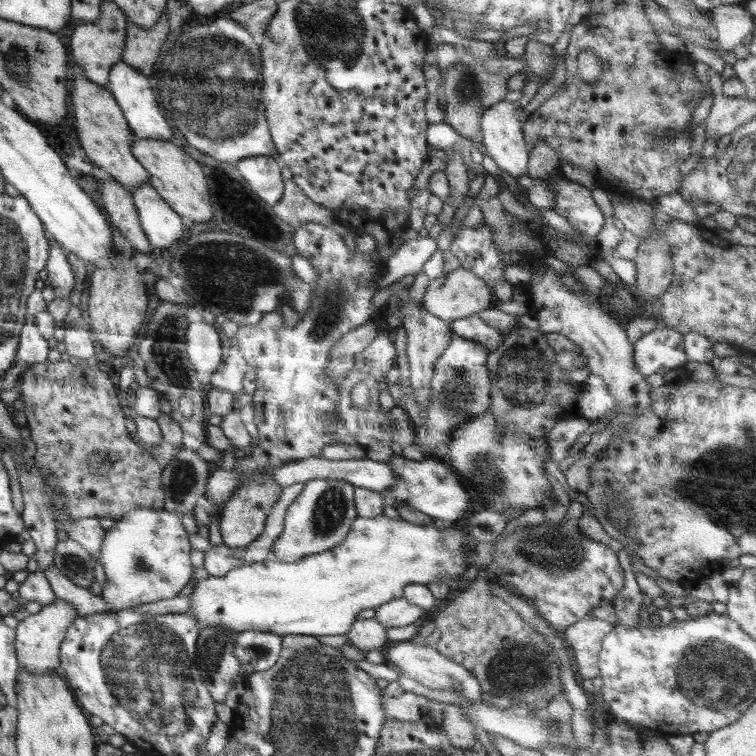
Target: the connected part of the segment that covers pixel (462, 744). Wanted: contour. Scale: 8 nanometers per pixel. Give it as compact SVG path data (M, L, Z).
M455 704L442 707L442 727L451 743L462 750L476 744L475 726L467 719L467 716Z

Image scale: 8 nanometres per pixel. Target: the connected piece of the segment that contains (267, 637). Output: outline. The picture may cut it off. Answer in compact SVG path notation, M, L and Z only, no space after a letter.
M246 630L233 638L234 654L239 658L242 671L267 671L279 659L282 636L256 630Z

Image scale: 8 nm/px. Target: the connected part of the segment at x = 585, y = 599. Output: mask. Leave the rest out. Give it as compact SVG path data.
M576 516L571 520L561 519L552 524L544 521L539 525L516 527L512 534L493 547L493 565L502 566L508 570L508 575L496 576L492 578L491 583L504 585L510 593L534 604L536 610L540 610L544 621L548 621L548 624L558 630L559 634L587 617L590 610L594 613L594 610L604 603L612 605L616 595L624 587L625 574L619 564L617 554L608 545L586 537L578 527Z

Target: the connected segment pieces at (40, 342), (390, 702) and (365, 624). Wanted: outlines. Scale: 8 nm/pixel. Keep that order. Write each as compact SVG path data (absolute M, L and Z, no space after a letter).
M27 314L27 324L18 348L18 360L29 365L45 362L49 352L48 340L42 337L34 319L35 315Z
M404 692L396 698L382 695L382 707L388 719L415 721L422 716L430 716L435 703L414 692Z
M374 618L354 622L346 636L350 645L367 654L370 650L383 648L389 643L386 628Z

